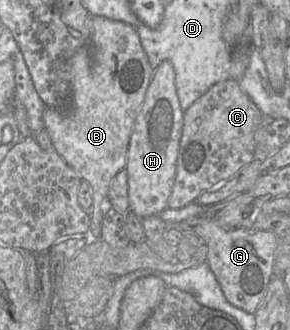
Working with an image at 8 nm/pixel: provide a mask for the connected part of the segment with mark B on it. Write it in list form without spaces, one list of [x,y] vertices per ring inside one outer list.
[[[90,16],[89,44],[72,58],[70,94],[62,108],[45,107],[46,129],[53,148],[92,189],[92,209],[102,212],[115,175],[125,168],[129,142],[138,111],[154,69],[130,24],[103,16]]]

